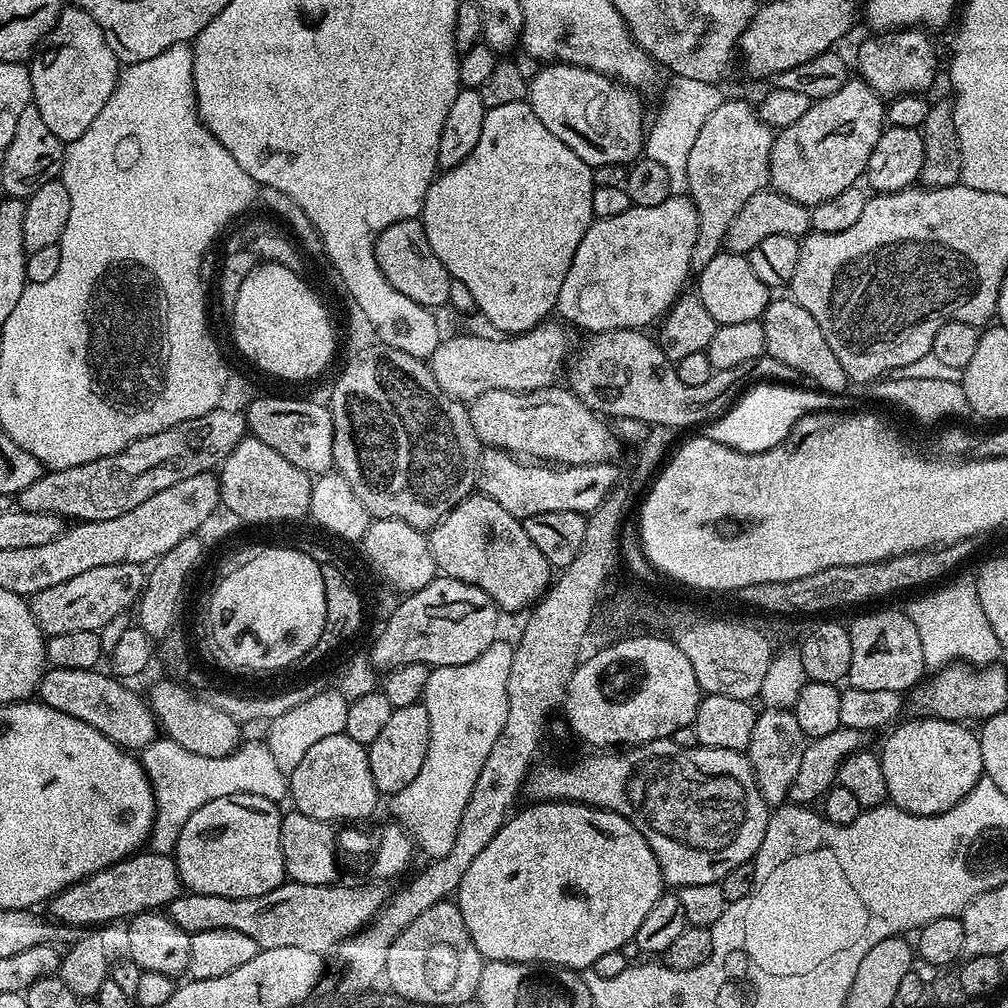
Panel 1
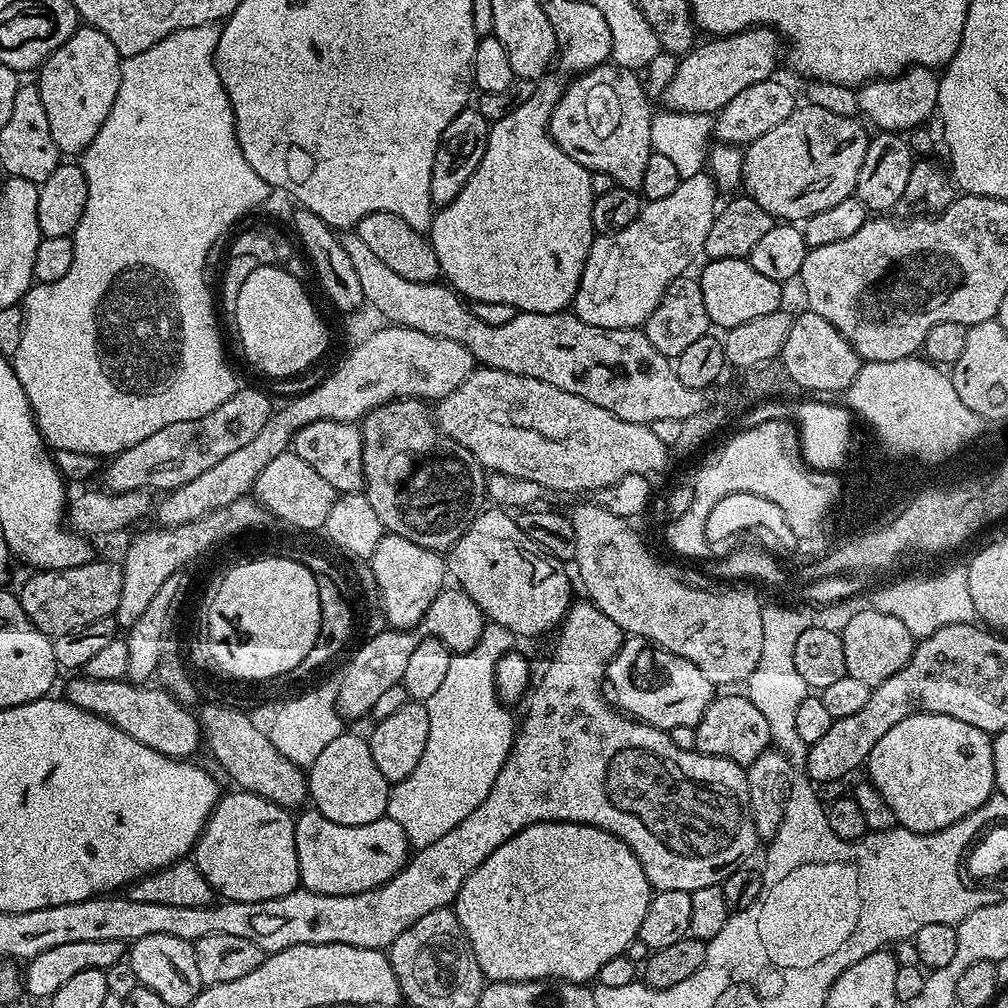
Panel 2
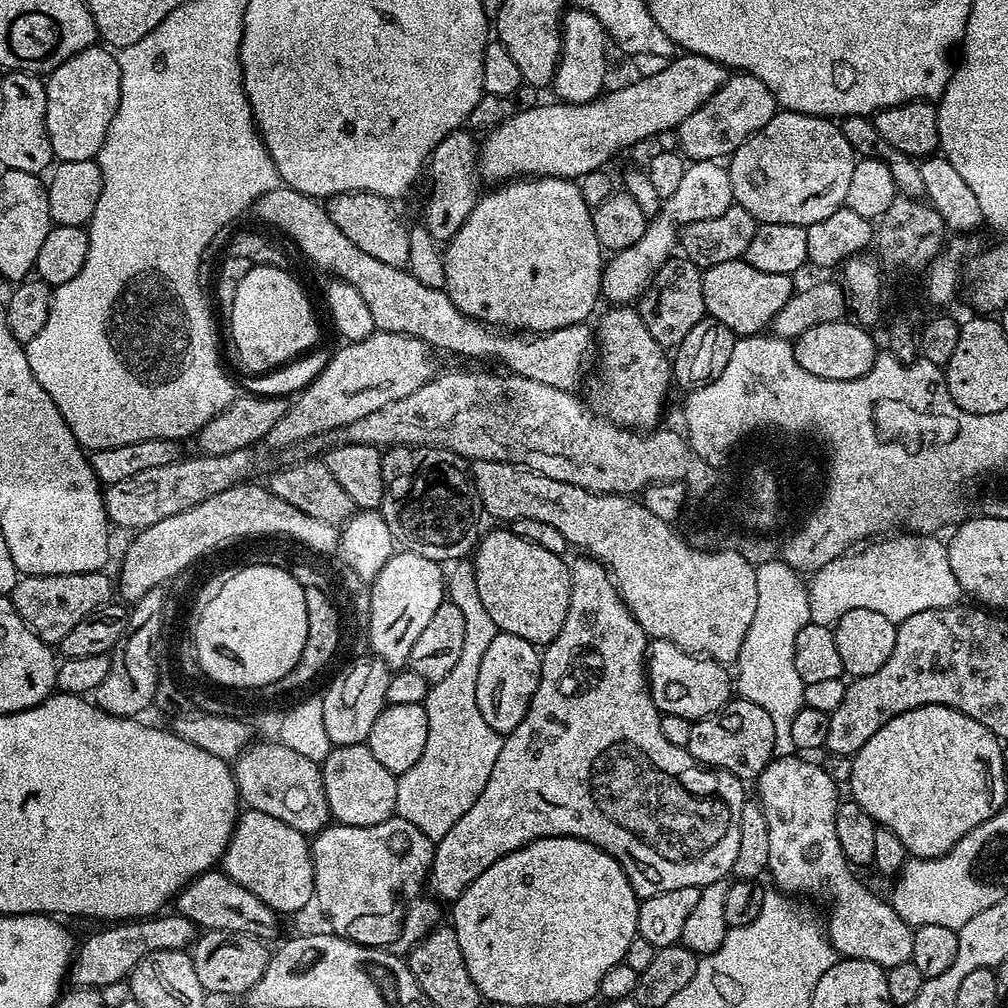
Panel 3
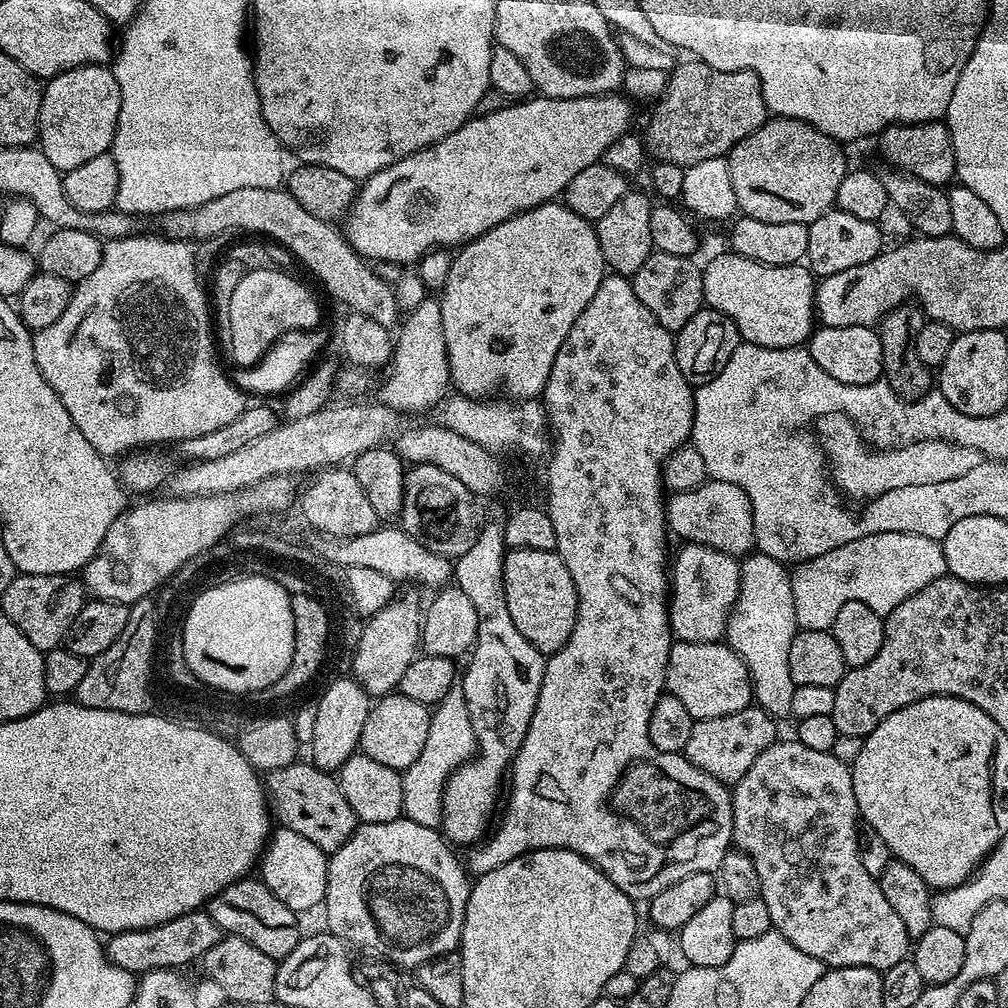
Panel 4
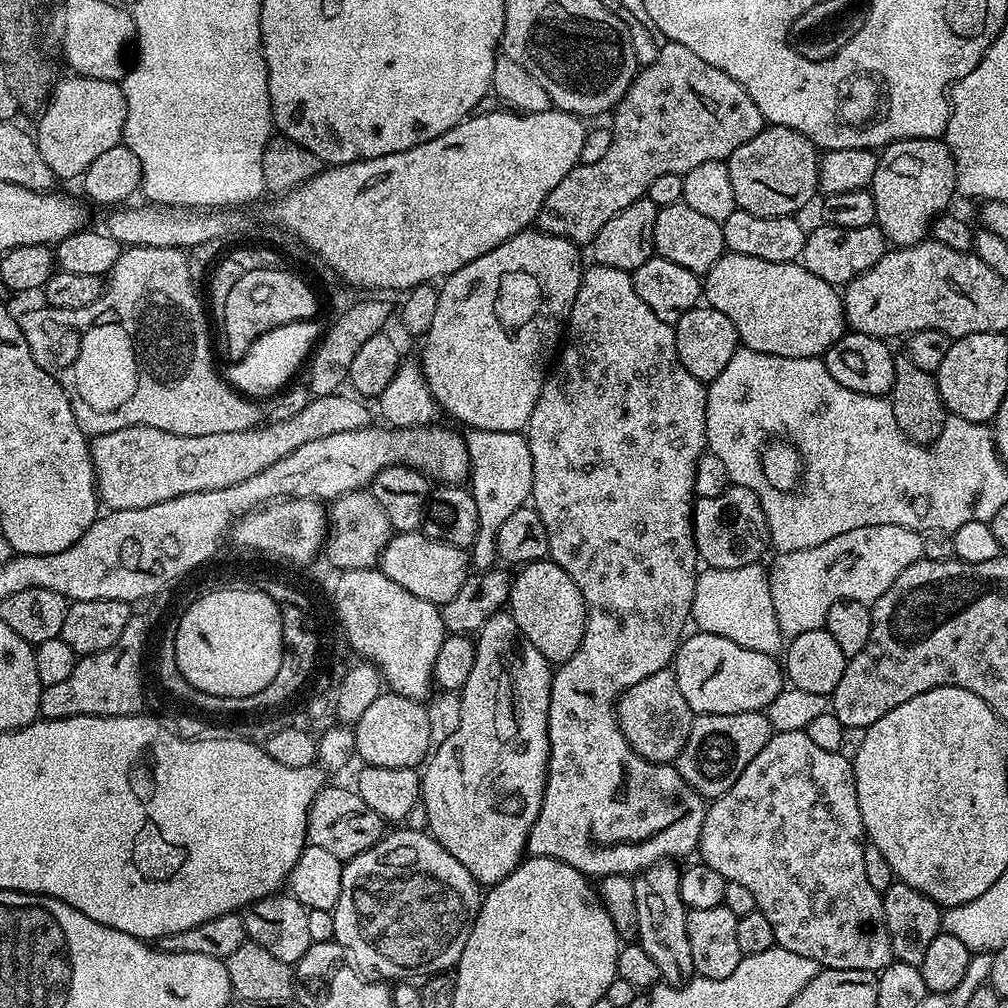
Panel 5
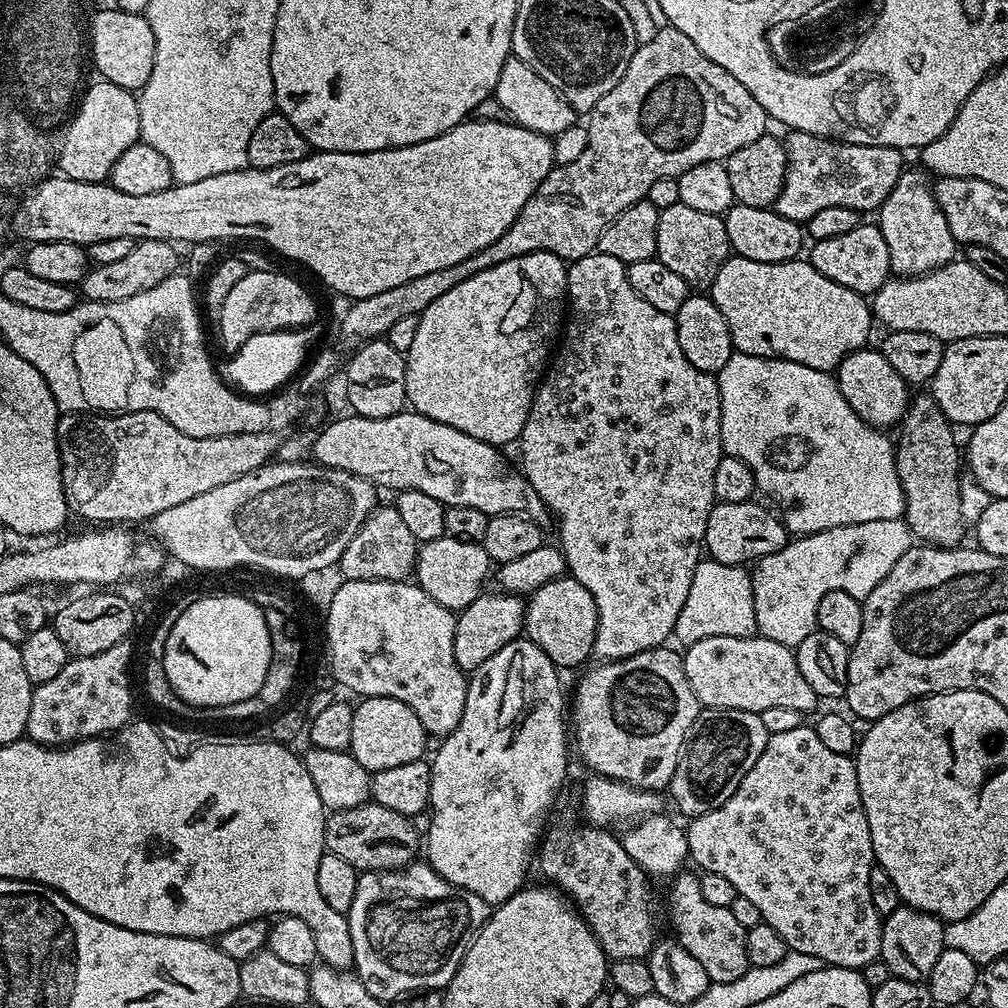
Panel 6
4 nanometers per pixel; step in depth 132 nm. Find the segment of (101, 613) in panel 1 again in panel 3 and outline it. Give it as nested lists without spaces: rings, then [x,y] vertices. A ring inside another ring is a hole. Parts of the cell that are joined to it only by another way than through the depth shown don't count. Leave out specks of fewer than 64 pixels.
[[[101,570],[82,574],[21,575],[12,588],[10,599],[14,610],[22,618],[22,622],[26,622],[26,626],[30,626],[30,630],[34,630],[34,634],[38,634],[38,638],[42,638],[42,642],[56,646],[59,645],[62,638],[66,638],[66,634],[70,634],[70,630],[74,630],[74,626],[78,626],[78,622],[82,622],[82,618],[86,618],[86,614],[90,614],[95,608],[99,608],[100,605],[107,604],[113,599],[114,580],[113,577],[111,580],[106,573],[107,571]]]

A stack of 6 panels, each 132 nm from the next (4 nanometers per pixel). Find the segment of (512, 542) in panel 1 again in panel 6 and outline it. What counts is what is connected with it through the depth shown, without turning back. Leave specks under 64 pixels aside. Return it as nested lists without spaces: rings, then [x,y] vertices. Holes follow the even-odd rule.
[[[563,575],[557,580],[546,582],[527,597],[524,609],[523,635],[550,658],[557,669],[576,668],[594,656],[594,638],[598,630],[598,606],[582,582],[573,576]]]

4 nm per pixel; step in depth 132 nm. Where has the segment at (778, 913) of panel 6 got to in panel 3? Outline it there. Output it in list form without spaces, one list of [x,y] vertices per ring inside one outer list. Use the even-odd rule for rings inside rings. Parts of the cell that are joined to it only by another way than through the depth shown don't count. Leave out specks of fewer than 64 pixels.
[[[793,754],[790,756],[776,756],[768,763],[762,770],[762,774],[755,781],[754,787],[756,787],[755,795],[760,801],[762,810],[766,814],[767,825],[770,826],[770,858],[768,859],[768,872],[777,889],[785,894],[793,894],[797,892],[800,896],[825,896],[826,899],[832,900],[832,909],[828,912],[828,924],[826,923],[826,931],[828,933],[828,940],[831,942],[832,947],[836,949],[837,953],[841,957],[850,960],[865,960],[866,962],[874,962],[880,968],[885,970],[898,966],[902,962],[911,960],[912,951],[914,950],[914,938],[912,937],[914,928],[913,925],[908,924],[902,917],[900,917],[896,911],[892,908],[891,903],[887,899],[884,900],[880,896],[875,896],[858,877],[855,876],[853,865],[849,864],[846,854],[842,852],[842,845],[838,842],[838,829],[837,821],[838,810],[842,803],[842,795],[840,796],[838,783],[832,777],[823,763],[815,764],[815,759],[805,758],[800,754]]]

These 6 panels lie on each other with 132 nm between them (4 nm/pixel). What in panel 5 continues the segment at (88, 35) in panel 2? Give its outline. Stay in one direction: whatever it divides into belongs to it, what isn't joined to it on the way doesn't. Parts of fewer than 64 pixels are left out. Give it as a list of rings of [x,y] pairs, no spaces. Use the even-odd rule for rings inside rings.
[[[75,74],[69,77],[52,88],[51,97],[42,108],[40,125],[34,128],[36,145],[42,158],[46,158],[46,166],[61,181],[83,177],[94,158],[121,143],[128,109],[123,87],[117,81]]]

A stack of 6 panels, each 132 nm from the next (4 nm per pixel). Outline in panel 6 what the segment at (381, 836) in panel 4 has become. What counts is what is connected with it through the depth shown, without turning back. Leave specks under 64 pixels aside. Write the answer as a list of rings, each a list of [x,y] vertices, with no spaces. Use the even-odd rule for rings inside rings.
[[[413,862],[394,872],[360,872],[358,886],[354,890],[354,902],[350,902],[350,910],[346,914],[346,923],[350,930],[350,942],[352,943],[352,963],[355,971],[365,981],[377,980],[388,992],[419,994],[425,990],[443,990],[454,978],[466,950],[471,946],[473,938],[480,933],[480,927],[488,921],[489,915],[490,906],[486,902],[482,902],[482,898],[478,898],[478,894],[470,894],[470,890],[462,890],[458,886],[454,886],[446,878],[439,876],[432,865],[427,862]]]

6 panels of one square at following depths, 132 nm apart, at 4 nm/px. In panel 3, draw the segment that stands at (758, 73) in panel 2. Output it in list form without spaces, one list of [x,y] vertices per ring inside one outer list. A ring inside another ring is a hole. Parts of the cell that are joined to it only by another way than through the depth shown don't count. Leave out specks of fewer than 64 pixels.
[[[680,54],[669,59],[665,68],[636,80],[633,84],[624,84],[613,92],[605,91],[596,99],[585,104],[565,104],[551,102],[552,104],[537,103],[534,108],[527,108],[514,114],[506,122],[487,133],[488,136],[478,148],[478,176],[481,181],[496,180],[507,182],[517,178],[531,178],[534,176],[553,176],[563,180],[579,181],[580,177],[591,172],[601,171],[604,163],[615,152],[628,148],[631,144],[640,144],[643,140],[659,137],[661,132],[672,132],[679,128],[690,114],[699,110],[708,99],[723,86],[730,75],[716,60],[705,56]]]

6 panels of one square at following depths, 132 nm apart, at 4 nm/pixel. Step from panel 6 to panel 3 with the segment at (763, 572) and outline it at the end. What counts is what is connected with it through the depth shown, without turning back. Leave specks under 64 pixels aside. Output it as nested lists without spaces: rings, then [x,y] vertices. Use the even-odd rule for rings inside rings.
[[[932,534],[903,535],[897,540],[877,539],[872,542],[877,544],[834,558],[811,573],[807,581],[811,623],[835,625],[846,610],[878,610],[878,614],[899,622],[912,614],[957,603],[962,589],[950,570],[947,543],[935,540]]]

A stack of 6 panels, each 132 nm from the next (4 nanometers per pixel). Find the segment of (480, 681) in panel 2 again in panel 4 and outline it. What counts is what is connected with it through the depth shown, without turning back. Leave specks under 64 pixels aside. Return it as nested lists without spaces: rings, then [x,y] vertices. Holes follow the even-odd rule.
[[[463,687],[452,688],[446,698],[442,698],[440,703],[431,709],[431,713],[432,721],[426,734],[426,746],[422,746],[422,754],[418,754],[415,762],[402,772],[402,806],[404,816],[418,822],[418,826],[439,829],[444,819],[444,787],[453,770],[476,755],[476,735],[470,722],[470,710],[466,710]]]

